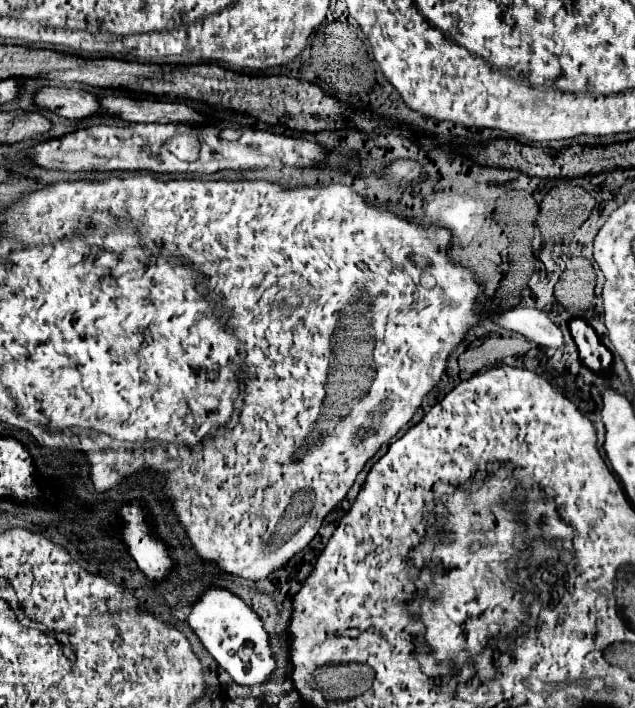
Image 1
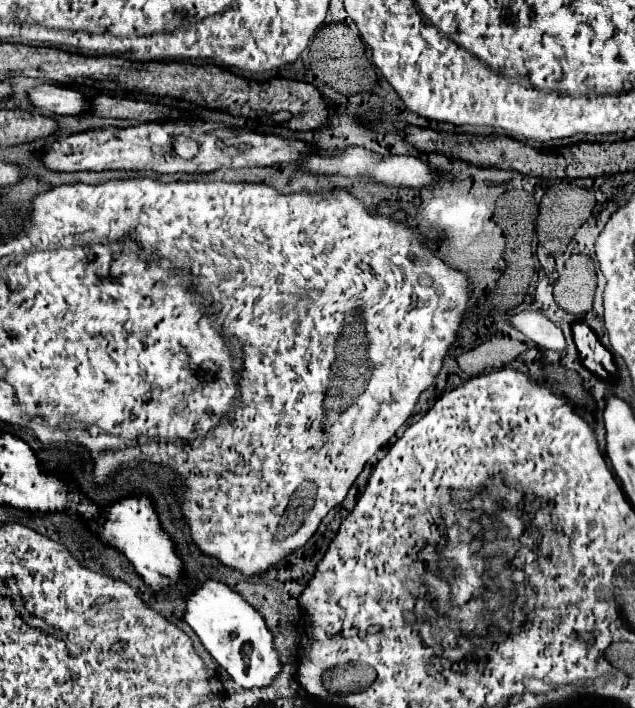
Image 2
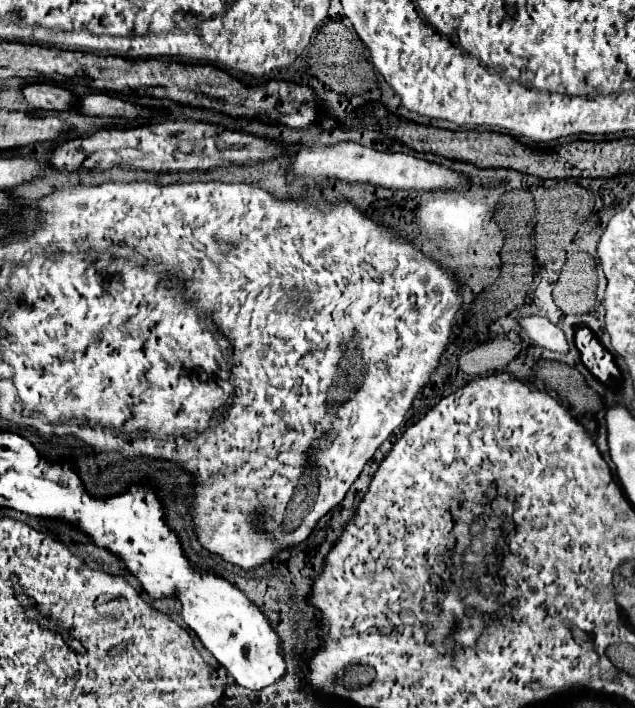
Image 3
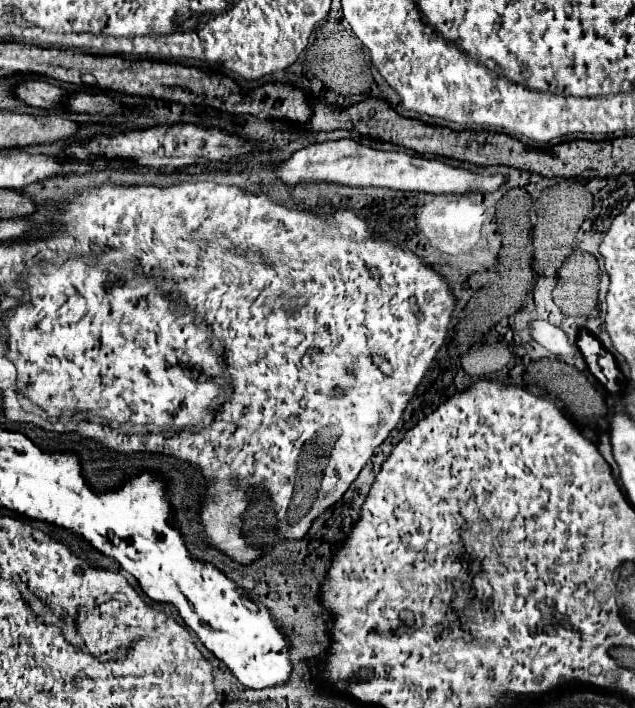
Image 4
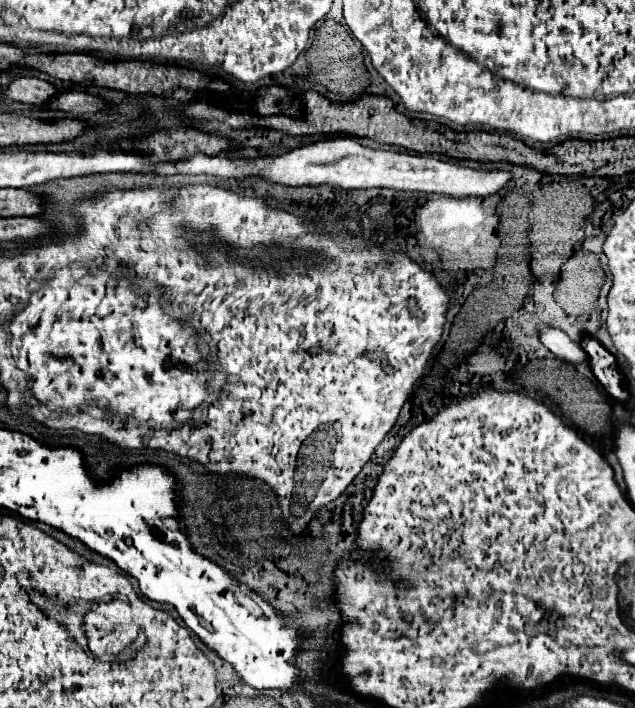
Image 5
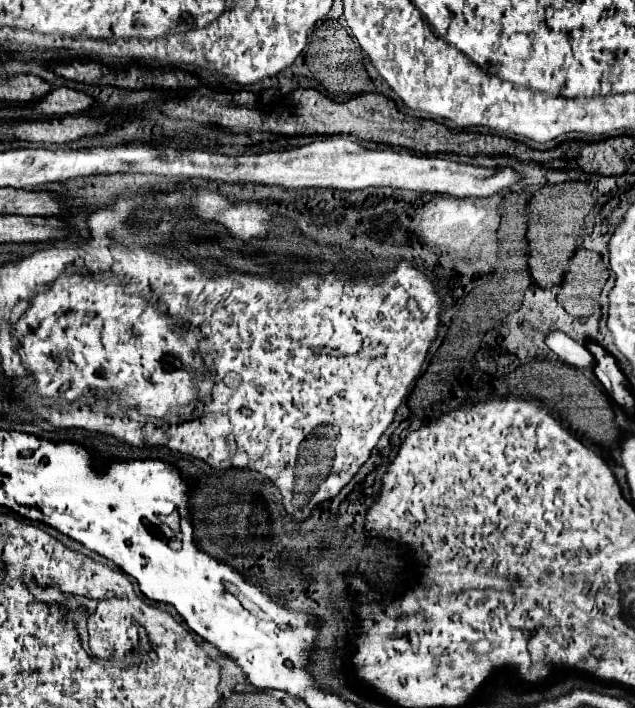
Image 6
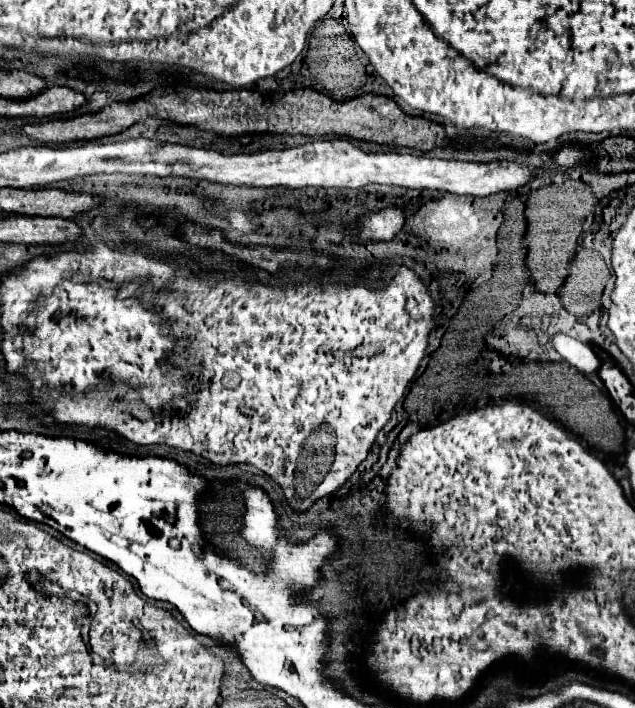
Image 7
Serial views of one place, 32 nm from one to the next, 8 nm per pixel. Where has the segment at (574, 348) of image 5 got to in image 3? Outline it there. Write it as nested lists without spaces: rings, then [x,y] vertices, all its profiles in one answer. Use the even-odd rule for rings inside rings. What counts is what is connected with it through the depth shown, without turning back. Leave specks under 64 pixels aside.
[[[530,314],[518,318],[518,324],[528,334],[528,338],[538,346],[552,352],[562,352],[562,354],[568,352],[568,342],[564,338],[564,332],[558,326],[554,326],[548,318]]]

